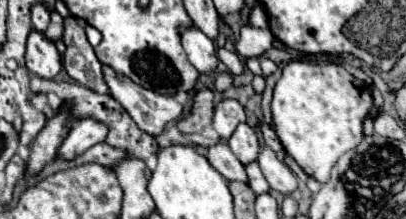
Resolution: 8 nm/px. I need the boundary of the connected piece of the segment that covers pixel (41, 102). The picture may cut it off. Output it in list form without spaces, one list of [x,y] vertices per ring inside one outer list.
[[[37,95],[31,103],[33,103],[33,107],[35,107],[37,111],[41,111],[41,113],[45,115],[45,121],[49,121],[49,119],[55,115],[55,111],[49,107],[49,103],[47,103],[47,97],[45,97],[45,95]]]

